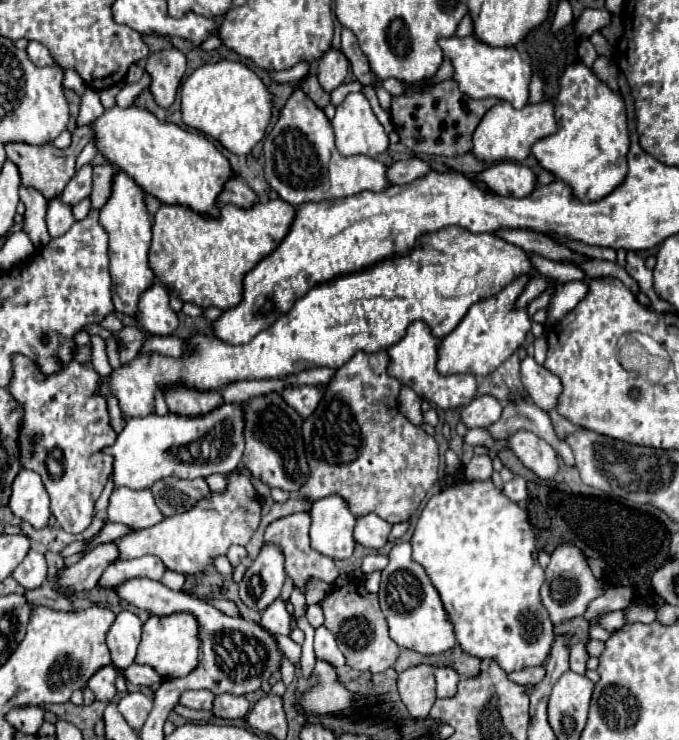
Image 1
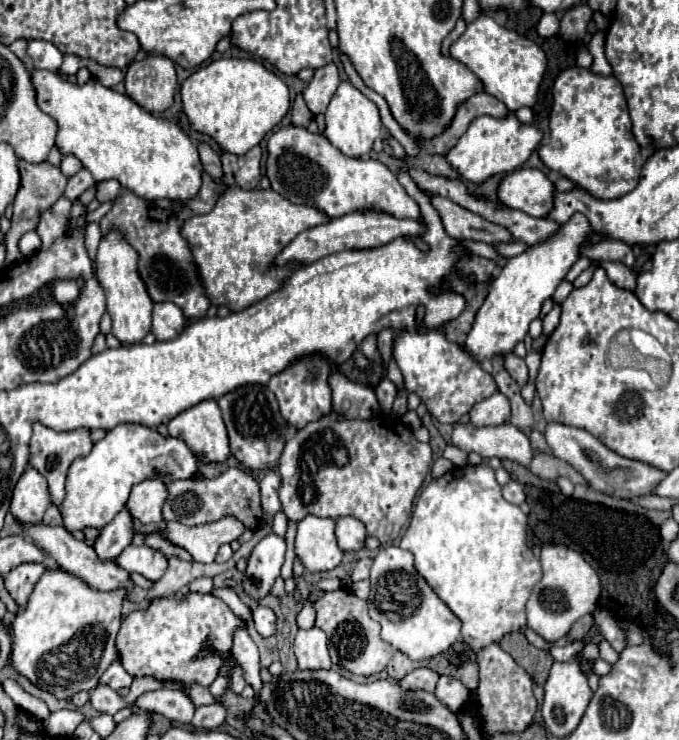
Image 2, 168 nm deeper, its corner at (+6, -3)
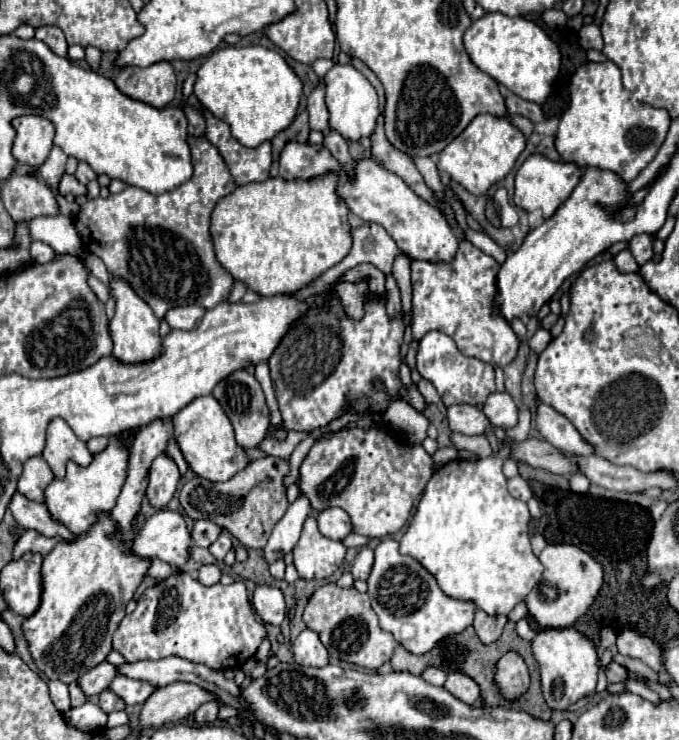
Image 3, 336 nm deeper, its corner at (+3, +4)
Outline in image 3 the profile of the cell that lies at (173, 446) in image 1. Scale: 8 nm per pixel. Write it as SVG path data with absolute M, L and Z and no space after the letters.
M111 437L107 447L101 453L93 455L91 465L81 467L69 461L67 475L63 479L53 479L53 483L45 489L45 501L49 513L61 523L65 523L75 535L89 531L89 527L93 527L93 523L97 521L97 515L109 513L115 507L117 495L121 493L121 487L125 483L125 471L129 467L129 451L131 447L125 447L125 443L121 443L121 437Z

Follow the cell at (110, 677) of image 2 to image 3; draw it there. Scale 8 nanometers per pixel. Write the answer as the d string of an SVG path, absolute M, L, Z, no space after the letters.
M101 663L91 671L87 671L85 675L81 675L79 685L85 695L99 695L101 691L109 689L109 683L113 683L115 677L117 677L117 667L113 667L111 663Z

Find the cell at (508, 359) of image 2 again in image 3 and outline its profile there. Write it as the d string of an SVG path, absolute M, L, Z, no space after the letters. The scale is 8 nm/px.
M461 239L457 255L449 263L411 263L413 283L413 339L419 341L427 331L447 333L463 355L477 357L485 363L505 367L519 351L519 339L503 317L493 317L495 275L501 265L467 239Z

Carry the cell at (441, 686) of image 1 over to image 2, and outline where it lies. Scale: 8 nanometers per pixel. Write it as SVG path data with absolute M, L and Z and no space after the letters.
M440 676L438 686L436 686L436 696L440 702L444 702L452 712L460 712L468 702L472 692L456 678L452 676Z

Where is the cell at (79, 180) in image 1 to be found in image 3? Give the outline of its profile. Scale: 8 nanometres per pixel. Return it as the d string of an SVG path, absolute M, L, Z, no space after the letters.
M79 163L77 171L75 171L75 177L77 177L77 181L79 181L79 183L83 183L83 185L87 185L87 183L89 183L89 181L93 181L93 179L97 179L95 171L93 171L87 163Z

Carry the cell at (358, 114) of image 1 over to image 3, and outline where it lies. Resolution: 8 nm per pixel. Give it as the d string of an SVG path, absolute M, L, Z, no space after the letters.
M333 65L329 73L323 77L327 85L325 103L329 107L329 127L341 133L347 141L359 141L373 133L379 117L379 99L375 87L367 81L363 73L359 73L353 65Z

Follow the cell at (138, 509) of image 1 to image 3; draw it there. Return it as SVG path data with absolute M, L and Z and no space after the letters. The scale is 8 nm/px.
M165 453L159 455L149 469L149 487L147 487L149 503L155 509L163 509L171 501L179 479L181 475L175 461Z

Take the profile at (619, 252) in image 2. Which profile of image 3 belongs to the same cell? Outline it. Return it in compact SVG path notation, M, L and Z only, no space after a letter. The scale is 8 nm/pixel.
M635 235L629 241L629 251L633 253L637 265L647 263L653 257L653 241L651 241L651 235Z

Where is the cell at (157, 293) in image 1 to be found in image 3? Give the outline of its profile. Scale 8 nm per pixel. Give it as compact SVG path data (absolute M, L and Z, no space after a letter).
M187 305L187 307L173 307L167 311L165 315L165 321L169 323L171 329L193 329L201 317L205 315L205 309L203 307L197 307L197 305Z

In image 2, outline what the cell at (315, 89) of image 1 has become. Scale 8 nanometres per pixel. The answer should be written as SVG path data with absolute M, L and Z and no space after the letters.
M298 94L296 100L294 100L294 106L292 106L292 124L306 128L306 126L312 122L312 118L314 118L314 116L310 114L306 102L302 100L302 94Z

